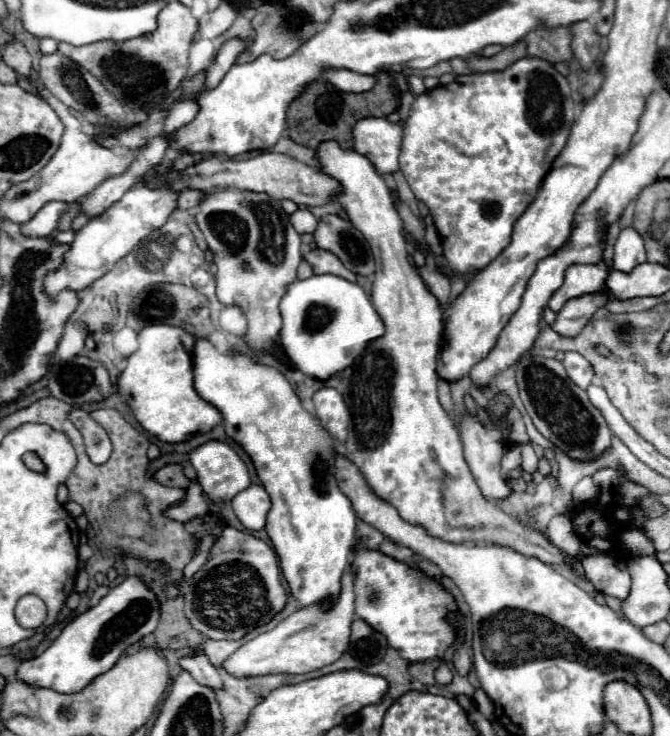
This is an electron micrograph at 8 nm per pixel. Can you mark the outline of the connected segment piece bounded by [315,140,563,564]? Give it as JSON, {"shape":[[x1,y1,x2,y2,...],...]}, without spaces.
{"shape":[[325,140,325,142,321,142,321,144,317,146,315,160,319,162,319,170,321,170,323,174,335,178,335,180,341,184,341,192,335,196,335,202,347,212,351,224,367,238,367,242,369,242,369,246,371,246,371,252,373,252,373,256,375,256,375,266,377,266,377,270,375,270,375,280,373,280,373,290,371,290,371,302,373,302,377,314,381,316,381,320,383,320,383,324,385,324,383,336,371,340,369,346,365,348,365,352,363,352,347,370,341,372,341,394,343,394,343,398,345,398,345,404,347,404,349,412,351,412,351,430,349,430,349,438,347,438,347,442,345,442,345,456,361,470,361,474,365,476,365,480,369,482,369,486,373,488,373,492,375,492,379,498,383,498,385,502,391,502,391,504,397,508,399,516,401,516,405,522,423,526,423,528,425,528,431,536,435,536,435,538,443,538,445,542,491,542,491,544,503,544,503,546,509,546,509,548,513,548,513,550,517,550,517,552,521,552,521,554,525,554,525,556,535,556,535,558,539,558,539,560,543,560,543,562,547,562,547,564,563,562,561,550,557,550,547,538,543,538,543,534,539,534,539,532,533,530,533,528,521,526,517,520,513,520,511,516,507,516,495,502,487,500,487,498,481,494,481,490,479,490,479,486,477,486,477,482,475,482,475,478,473,478,473,474,471,474,471,470,469,470,469,466,467,466,467,462,465,462,465,458,463,458,463,444,461,444,461,440,459,440,459,432,457,432,457,428,455,428,455,422,447,416,447,412,441,408,441,404,439,404,439,400,437,400,437,380,439,380,439,378,437,378,435,366,437,366,437,354,439,354,439,348,441,348,441,334,443,334,443,310,441,310,437,298,435,298,435,296,427,290,427,286,423,284,421,276,415,272,415,266,411,266,409,260,407,260,407,242,405,242,405,236,403,236,403,222,401,222,401,218,399,218,399,214,397,214,397,210,395,210,395,206,393,206,393,198,391,198,391,192,389,192,389,188,387,188,383,176,375,170,375,166,369,162,367,156,359,154,357,150,343,150,335,140]]}

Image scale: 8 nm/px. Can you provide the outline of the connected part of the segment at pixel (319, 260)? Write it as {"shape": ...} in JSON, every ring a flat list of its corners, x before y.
{"shape":[[307,250,305,252,305,260,311,264,315,274,335,274,341,276,349,282,355,282,355,274,351,270,347,270,339,258,335,258,335,254,327,252,327,250]]}

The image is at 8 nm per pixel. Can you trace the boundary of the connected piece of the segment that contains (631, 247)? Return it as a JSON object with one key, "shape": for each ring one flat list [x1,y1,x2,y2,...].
{"shape":[[633,228,621,230,617,242,615,242,615,258,613,268,621,272,631,272,637,264,645,262,645,246,643,238,635,234]]}

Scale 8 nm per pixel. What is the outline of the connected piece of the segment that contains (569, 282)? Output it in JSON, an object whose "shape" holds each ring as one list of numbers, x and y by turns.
{"shape":[[603,260,599,262,599,266,591,266,591,264,569,266,567,272,565,272,563,286,559,290,555,290,555,294,549,298,547,306,553,312,559,312,563,308,563,302,567,302,567,298,607,290,605,288,607,274,609,274,609,268,607,268,607,264]]}

